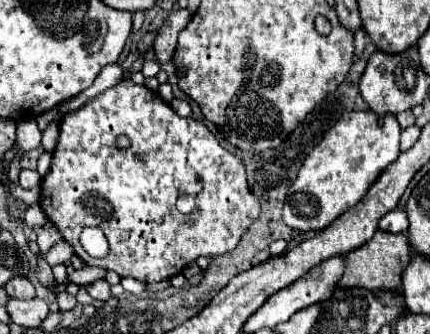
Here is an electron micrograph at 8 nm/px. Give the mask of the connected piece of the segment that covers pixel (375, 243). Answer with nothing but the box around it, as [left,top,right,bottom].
[337,230,411,290]

